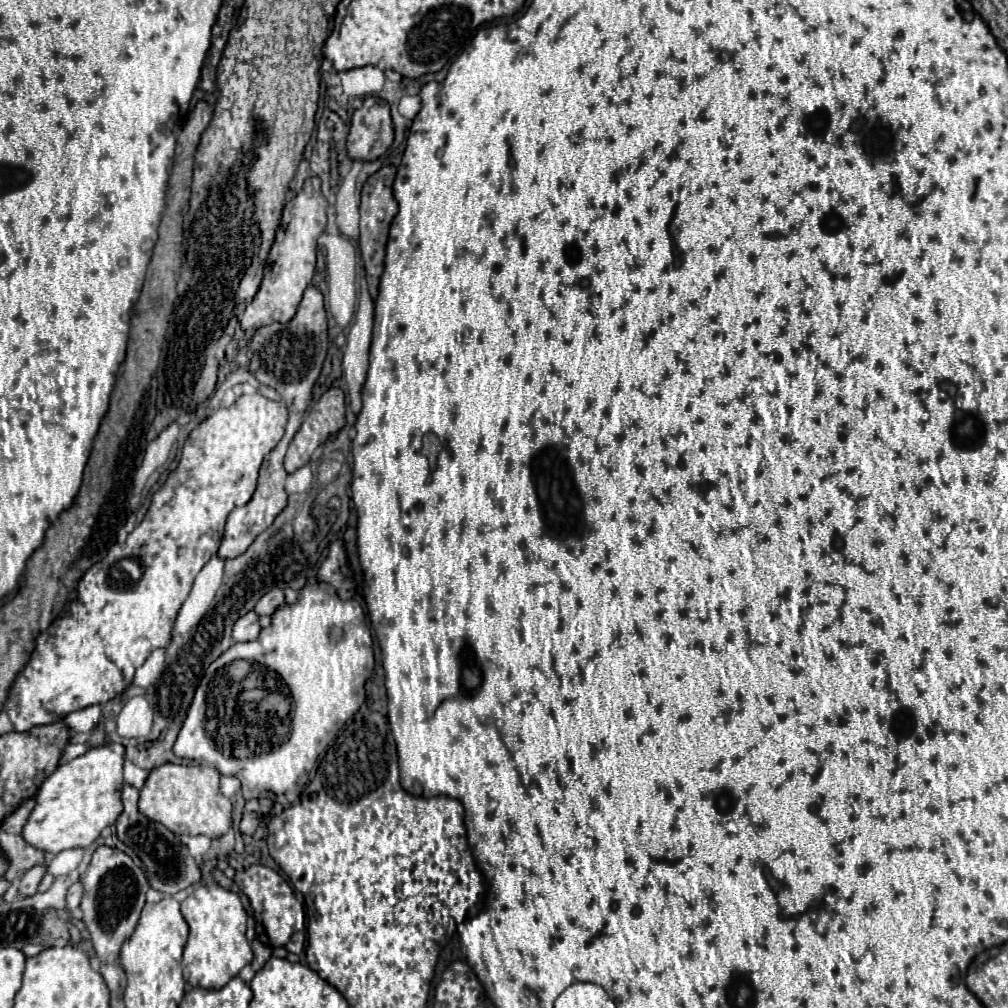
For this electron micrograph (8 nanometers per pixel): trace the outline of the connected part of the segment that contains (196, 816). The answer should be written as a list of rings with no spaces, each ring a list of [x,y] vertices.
[[[166,762],[148,774],[140,790],[138,810],[148,820],[164,824],[174,834],[206,834],[210,838],[218,838],[228,832],[232,822],[232,804],[220,794],[218,780],[218,772],[210,766]]]

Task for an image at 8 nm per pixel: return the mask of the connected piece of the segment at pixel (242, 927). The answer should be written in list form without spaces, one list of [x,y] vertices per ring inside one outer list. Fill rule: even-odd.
[[[198,886],[182,900],[182,916],[190,926],[190,936],[184,946],[182,970],[190,986],[218,990],[228,980],[250,964],[252,950],[246,937],[248,915],[242,908],[238,894],[222,886]]]

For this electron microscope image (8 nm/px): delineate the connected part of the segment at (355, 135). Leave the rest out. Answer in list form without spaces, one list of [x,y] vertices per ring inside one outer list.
[[[368,96],[360,110],[352,116],[352,128],[348,136],[350,158],[376,160],[394,140],[394,126],[390,118],[390,106],[374,96]]]

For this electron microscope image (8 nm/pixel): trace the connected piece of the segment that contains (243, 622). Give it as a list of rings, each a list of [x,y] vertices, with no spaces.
[[[248,612],[244,618],[240,618],[234,626],[232,638],[234,642],[254,642],[260,634],[260,622],[258,622],[258,614],[256,612]]]

